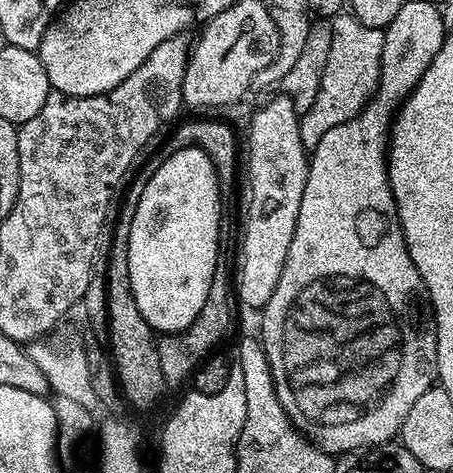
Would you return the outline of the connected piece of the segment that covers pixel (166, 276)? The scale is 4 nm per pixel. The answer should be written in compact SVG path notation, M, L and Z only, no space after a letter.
M184 148L168 153L158 163L155 174L143 186L143 194L139 194L139 204L135 209L135 218L131 220L130 242L127 244L127 270L130 272L130 290L134 295L135 305L139 308L145 322L153 327L154 333L182 333L196 321L196 316L203 310L203 302L207 302L207 294L211 290L211 282L215 270L219 266L217 255L221 252L221 191L223 185L217 175L217 167L211 162L211 158L202 148Z

